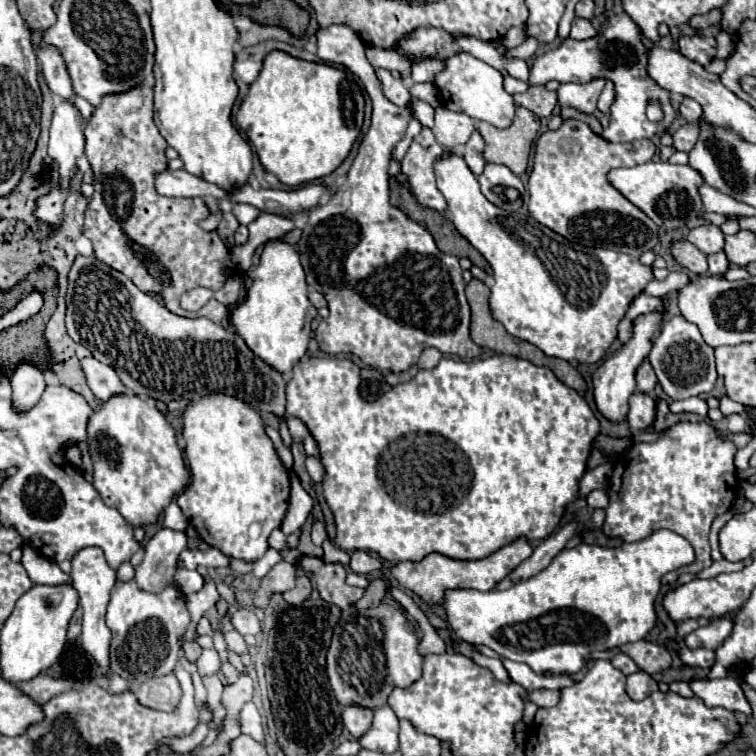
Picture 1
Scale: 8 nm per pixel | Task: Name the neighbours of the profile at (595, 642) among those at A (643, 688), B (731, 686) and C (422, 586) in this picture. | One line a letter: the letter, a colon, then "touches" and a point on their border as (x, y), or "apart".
A: apart
B: apart
C: touches (464, 588)

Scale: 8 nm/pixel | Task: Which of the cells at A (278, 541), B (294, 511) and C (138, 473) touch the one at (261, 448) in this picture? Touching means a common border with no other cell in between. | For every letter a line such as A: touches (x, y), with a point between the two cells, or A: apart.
A: touches (270, 535)
B: touches (289, 498)
C: touches (188, 470)

